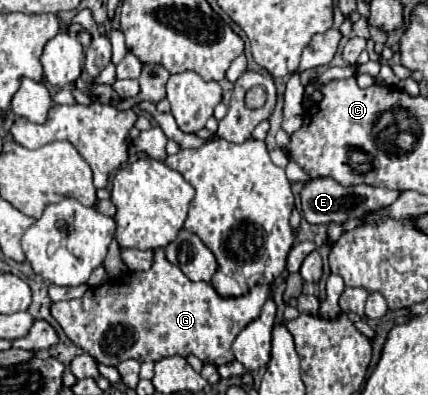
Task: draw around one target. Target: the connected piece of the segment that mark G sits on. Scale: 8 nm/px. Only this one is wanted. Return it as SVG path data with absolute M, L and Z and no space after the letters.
M156 249L150 271L90 287L80 299L52 303L50 313L72 343L104 365L118 365L124 359L160 361L168 355L196 355L204 363L224 365L234 361L232 343L260 315L268 291L268 285L254 287L238 299L222 299L210 283L190 281L166 259L164 249Z

